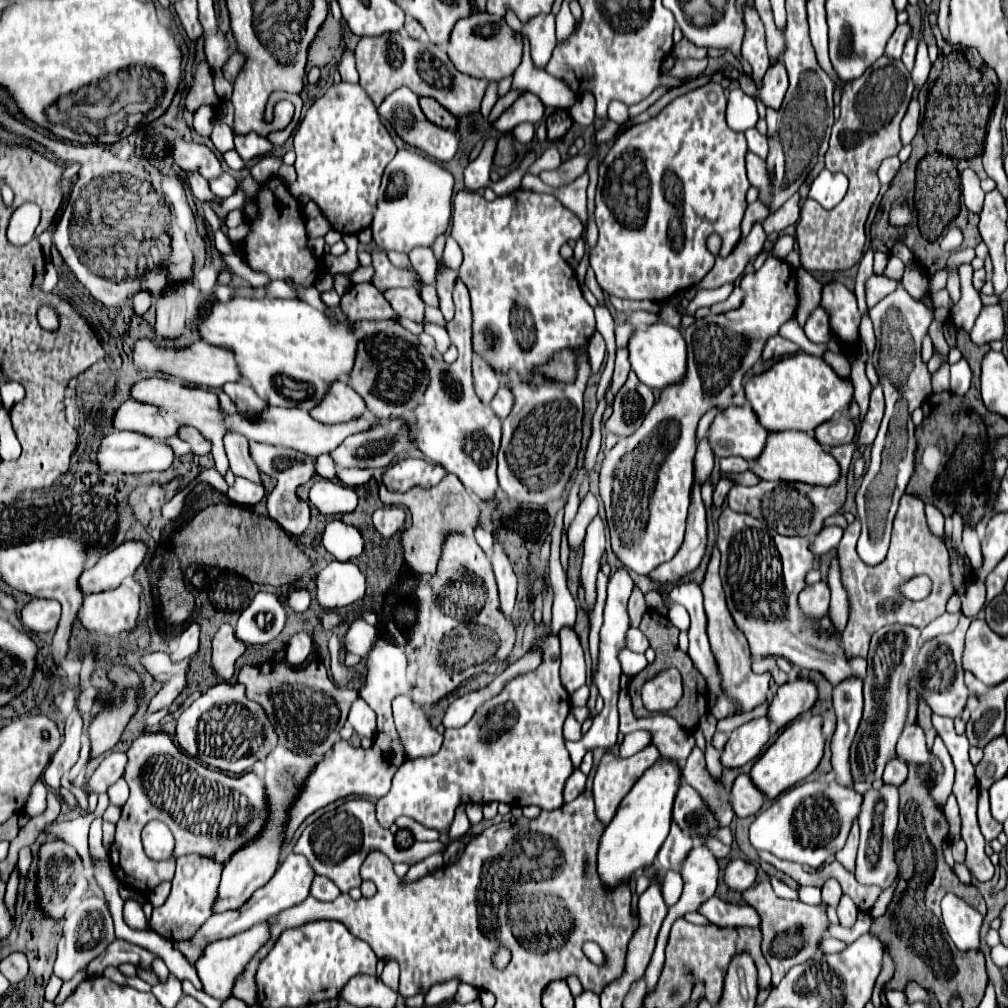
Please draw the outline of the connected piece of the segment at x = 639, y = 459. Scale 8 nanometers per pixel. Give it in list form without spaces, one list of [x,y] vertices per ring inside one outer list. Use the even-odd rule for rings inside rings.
[[[772,253],[766,257],[764,265],[742,277],[740,287],[744,289],[746,297],[742,307],[714,315],[710,313],[704,319],[696,319],[694,325],[686,327],[684,339],[686,339],[686,381],[682,385],[670,385],[662,389],[660,399],[654,403],[650,413],[646,415],[642,427],[630,435],[620,439],[602,461],[600,469],[600,497],[606,507],[606,519],[610,527],[610,541],[612,551],[618,557],[618,561],[638,573],[648,575],[658,565],[670,561],[684,539],[686,529],[686,515],[690,505],[690,491],[694,483],[694,453],[696,453],[696,425],[700,417],[710,409],[726,409],[732,403],[732,395],[736,395],[742,389],[746,373],[752,369],[752,365],[760,359],[762,347],[766,341],[778,333],[782,323],[786,323],[790,317],[794,317],[798,307],[798,295],[796,295],[796,275],[788,263],[774,257]]]

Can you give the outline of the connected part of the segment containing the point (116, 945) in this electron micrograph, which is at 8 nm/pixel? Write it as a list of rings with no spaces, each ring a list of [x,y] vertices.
[[[114,939],[104,953],[100,953],[94,961],[90,961],[90,965],[86,967],[88,975],[90,977],[98,977],[102,975],[102,971],[110,965],[118,967],[120,963],[132,963],[132,965],[150,965],[154,959],[154,953],[138,947],[138,945],[132,945],[128,941],[122,941],[122,939]]]

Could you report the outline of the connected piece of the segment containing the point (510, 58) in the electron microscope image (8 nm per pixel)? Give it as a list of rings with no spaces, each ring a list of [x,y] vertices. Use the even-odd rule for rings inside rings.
[[[472,13],[462,21],[456,21],[450,41],[446,45],[448,57],[452,59],[454,67],[470,77],[500,81],[516,71],[522,61],[522,37],[514,33],[504,19],[498,19],[488,13]]]

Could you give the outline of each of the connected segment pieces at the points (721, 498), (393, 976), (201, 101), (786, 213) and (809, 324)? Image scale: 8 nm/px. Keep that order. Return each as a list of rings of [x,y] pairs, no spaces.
[[[724,479],[718,481],[718,485],[716,485],[712,497],[713,506],[720,507],[720,505],[724,504],[728,491],[730,491],[730,487],[732,487],[732,483],[730,483],[728,479],[726,479],[726,481],[724,481]]]
[[[391,960],[384,966],[383,972],[380,976],[383,983],[390,988],[398,991],[399,987],[400,968],[396,961]]]
[[[206,61],[196,65],[194,81],[186,93],[186,111],[196,113],[202,105],[208,105],[212,109],[220,109],[220,97],[214,91],[214,77],[210,71],[210,65]]]
[[[796,193],[794,197],[790,197],[780,209],[776,209],[772,215],[768,215],[764,221],[762,221],[762,227],[766,231],[766,235],[774,233],[774,231],[782,231],[790,225],[796,225],[798,223],[798,213],[800,213],[800,195]]]
[[[814,309],[814,313],[810,313],[810,317],[808,317],[808,321],[806,321],[806,325],[804,325],[804,333],[806,333],[806,337],[810,339],[810,341],[814,341],[814,343],[828,343],[830,339],[832,339],[832,333],[830,333],[830,329],[828,329],[828,315],[826,315],[826,311],[824,309]]]

